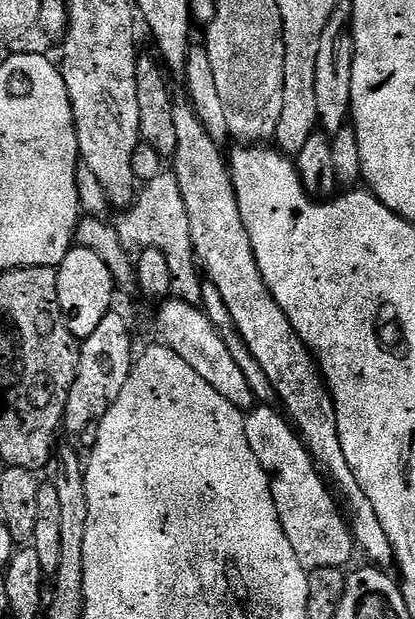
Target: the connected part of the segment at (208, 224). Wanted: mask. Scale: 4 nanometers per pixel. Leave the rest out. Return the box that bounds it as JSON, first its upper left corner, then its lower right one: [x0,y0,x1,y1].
[173,102,395,568]

